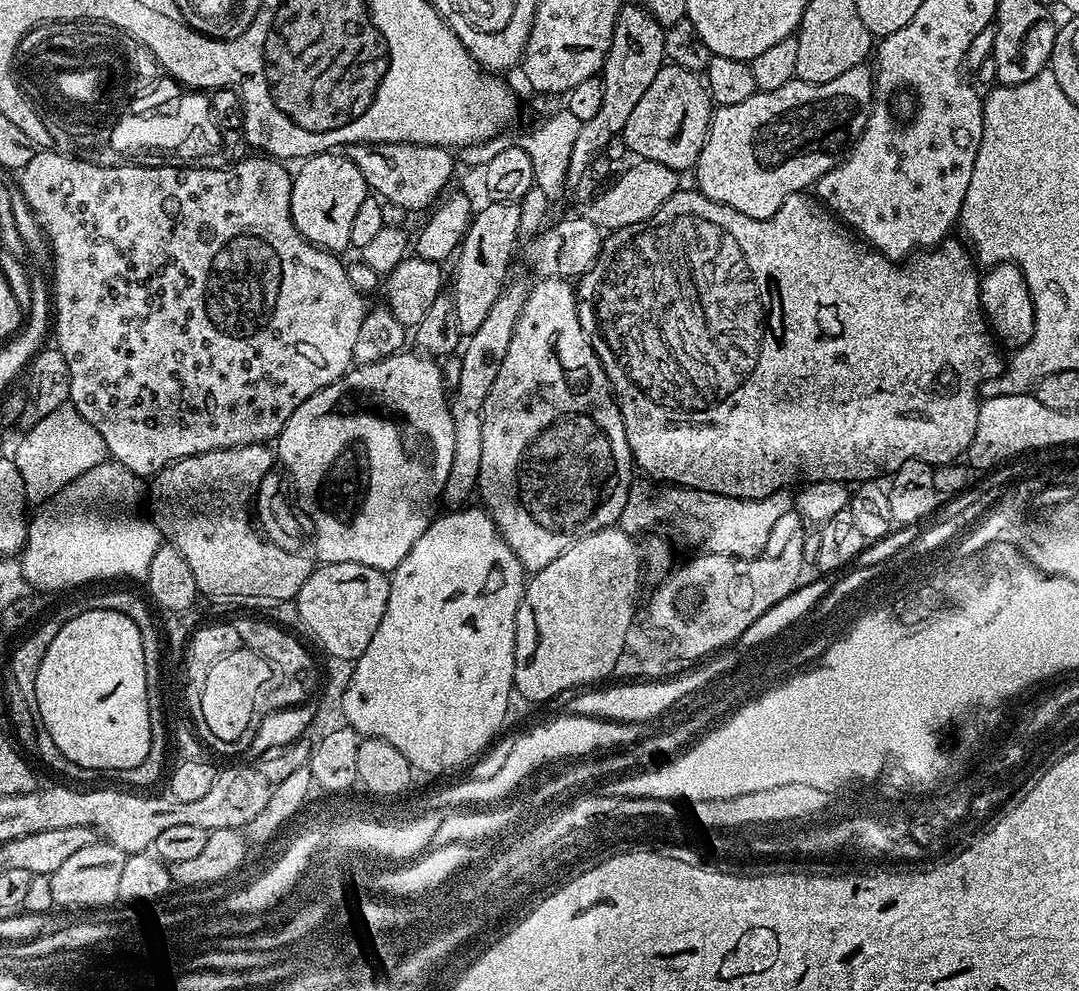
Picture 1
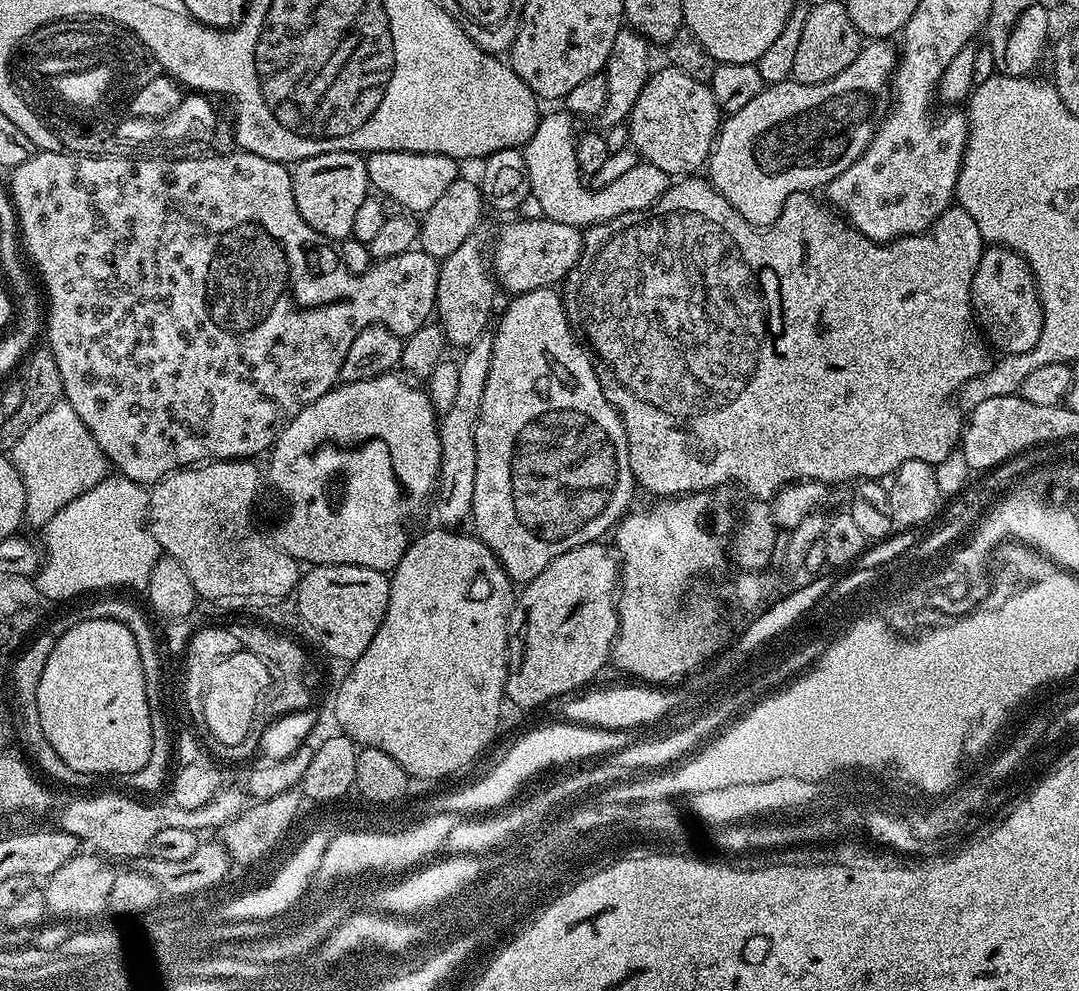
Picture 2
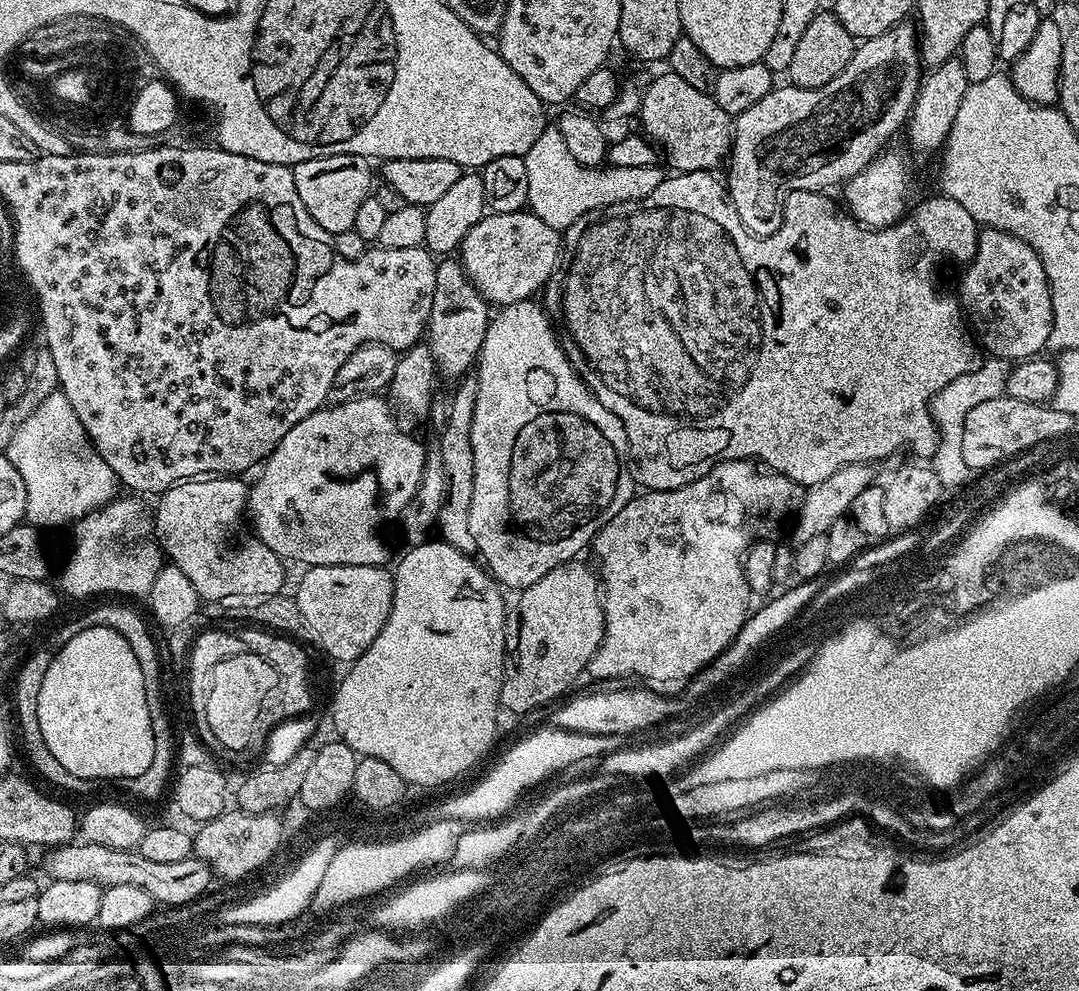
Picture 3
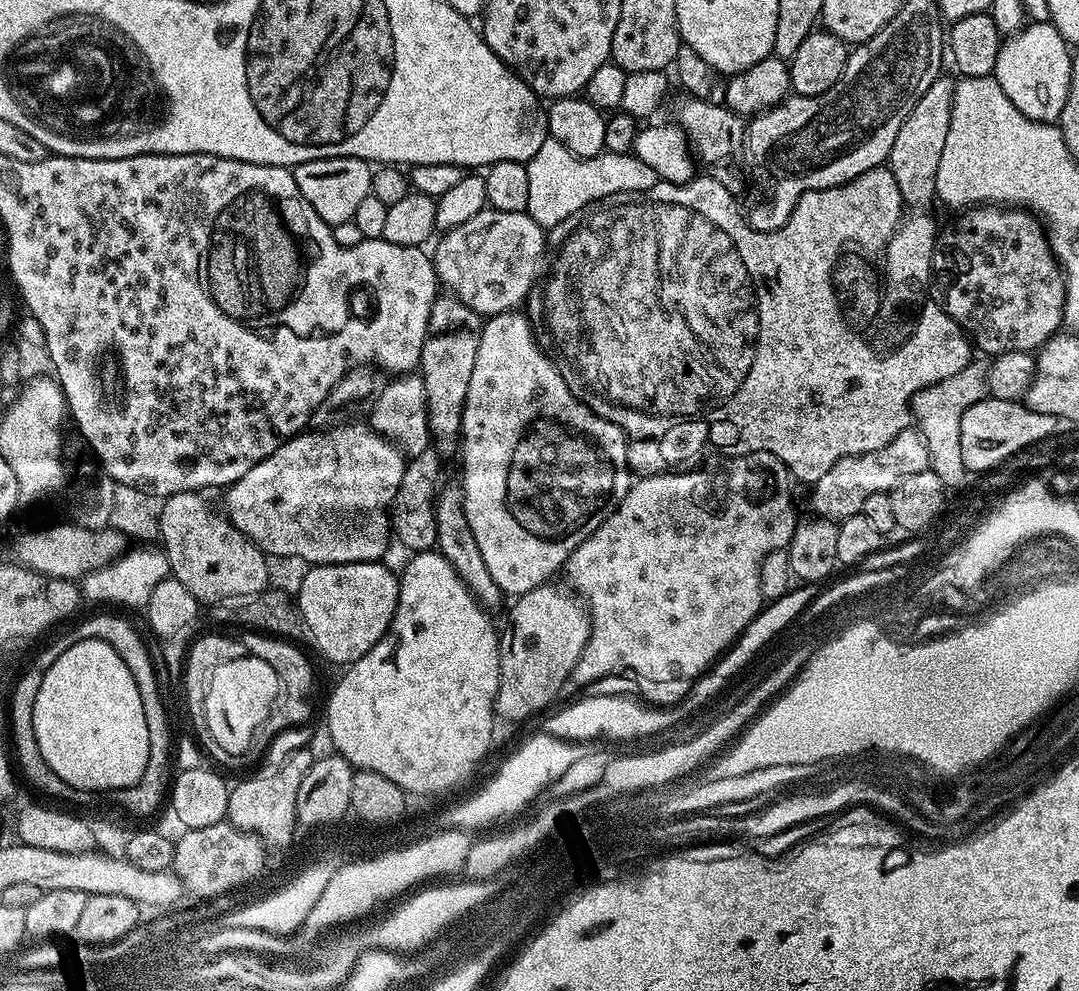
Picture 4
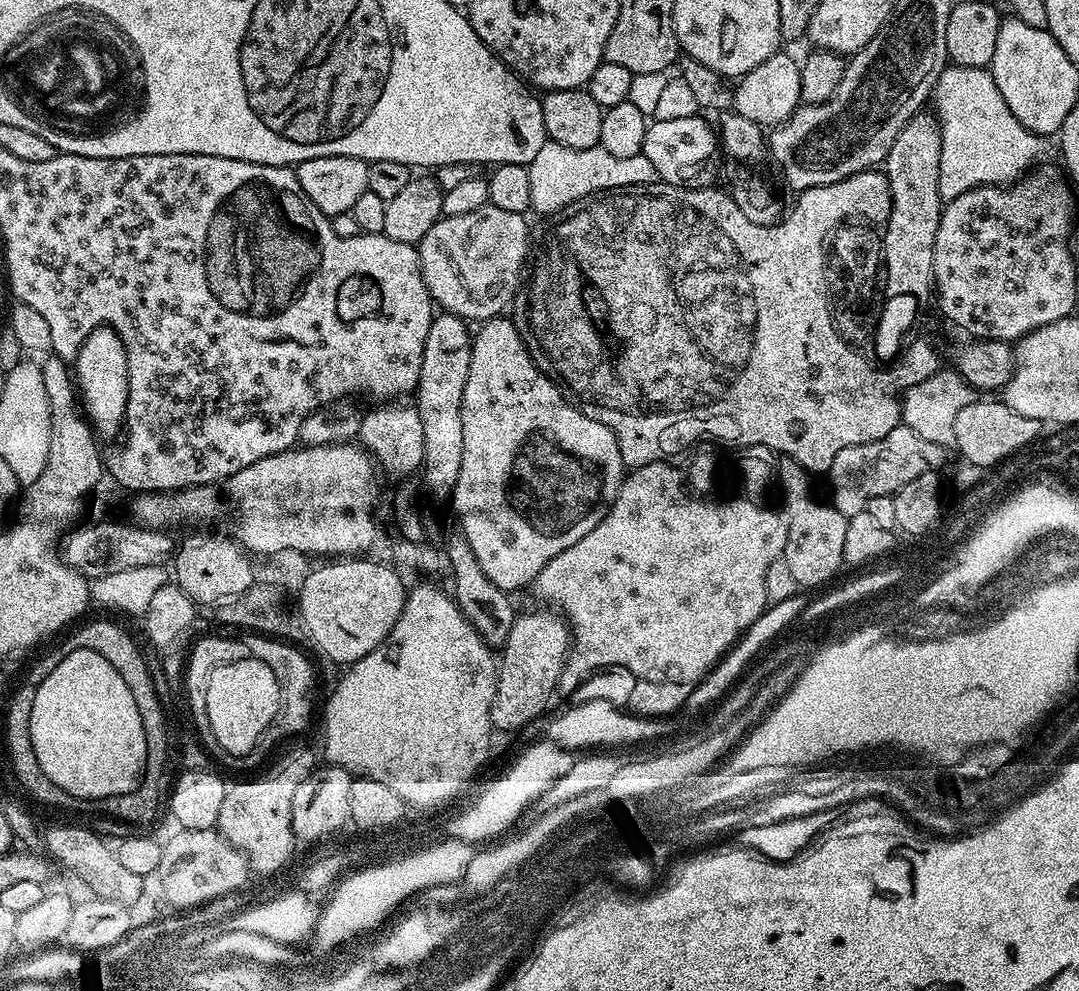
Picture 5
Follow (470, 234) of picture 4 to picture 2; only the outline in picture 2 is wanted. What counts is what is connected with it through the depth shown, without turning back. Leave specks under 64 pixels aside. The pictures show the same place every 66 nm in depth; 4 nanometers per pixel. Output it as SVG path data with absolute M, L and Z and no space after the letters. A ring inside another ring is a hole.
M547 218L540 220L516 220L508 224L500 232L500 237L495 237L490 248L490 263L494 273L494 279L501 289L504 288L508 294L519 294L538 290L539 288L550 288L559 285L559 280L573 267L579 265L580 253L582 251L582 232L577 225L554 222Z

